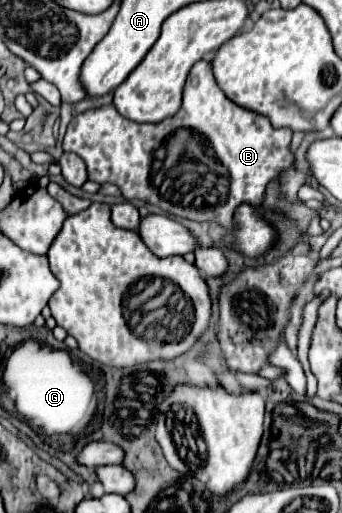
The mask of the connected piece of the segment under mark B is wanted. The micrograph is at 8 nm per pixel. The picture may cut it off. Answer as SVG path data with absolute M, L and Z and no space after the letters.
M202 59L194 65L194 69L190 69L190 77L184 85L182 109L174 117L154 125L142 125L126 121L114 105L92 109L70 121L62 147L64 151L72 151L84 159L90 181L114 183L122 191L124 199L142 199L176 217L192 221L218 221L222 227L230 229L234 209L244 201L260 207L264 189L276 175L282 175L286 197L290 201L296 199L296 193L304 183L304 173L296 173L292 169L294 157L290 153L290 139L290 129L274 129L268 117L230 101L218 87L210 61Z

